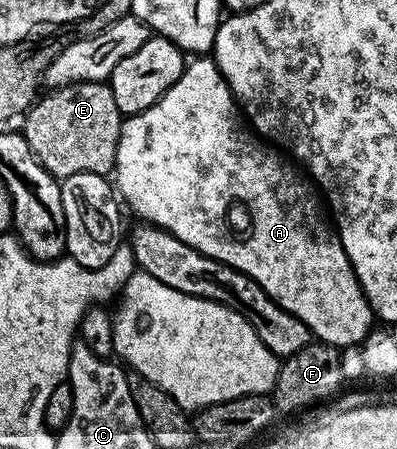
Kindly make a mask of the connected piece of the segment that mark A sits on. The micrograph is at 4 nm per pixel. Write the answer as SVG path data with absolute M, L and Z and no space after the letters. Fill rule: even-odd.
M193 58L186 63L185 73L181 75L179 82L175 82L175 86L171 86L171 90L167 90L167 94L163 94L163 98L159 98L147 110L137 112L133 116L125 116L122 119L119 146L117 147L117 167L115 169L117 184L115 180L115 188L120 199L124 203L125 200L129 203L129 208L137 215L138 221L167 230L175 238L179 238L179 242L187 242L187 246L199 250L207 258L215 258L243 274L247 274L280 308L303 321L309 327L310 333L320 343L334 344L340 349L349 345L360 345L374 327L375 313L369 307L369 300L343 250L341 237L337 235L334 225L327 219L322 197L319 195L318 189L311 186L310 177L304 171L296 172L292 168L294 165L284 155L276 156L272 151L276 152L247 123L241 109L237 106L236 98L231 94L227 82L223 78L223 74L217 69L217 61L212 58Z

